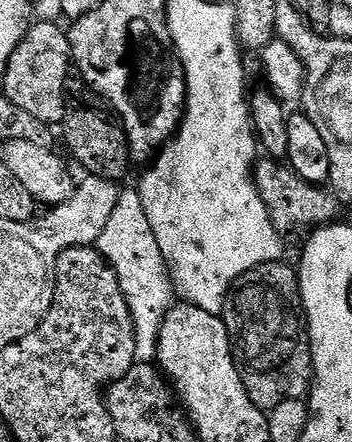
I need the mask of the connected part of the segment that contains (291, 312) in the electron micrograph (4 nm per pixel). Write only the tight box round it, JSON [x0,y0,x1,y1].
[222,260,314,412]

